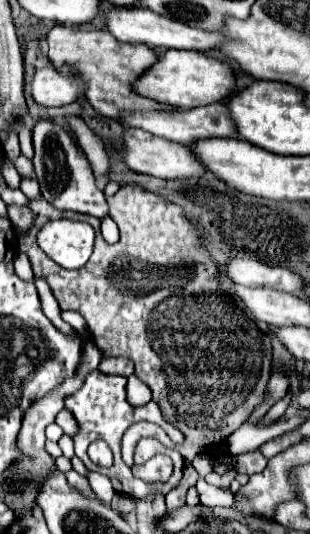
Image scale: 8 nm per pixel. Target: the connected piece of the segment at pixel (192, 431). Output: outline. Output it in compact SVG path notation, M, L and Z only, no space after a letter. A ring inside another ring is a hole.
M124 184L110 198L108 206L112 220L120 228L118 244L104 242L96 218L70 210L56 210L42 196L32 198L28 200L28 208L34 214L34 224L18 238L18 248L30 258L34 276L48 282L60 308L76 310L86 318L88 330L104 356L126 356L134 360L136 376L150 386L154 402L160 404L164 418L184 434L184 442L176 448L186 460L192 460L238 430L250 418L254 408L264 402L272 372L270 336L262 332L256 322L236 306L234 298L220 288L220 270L204 248L204 230L192 224L178 204L140 188L138 184ZM56 218L88 222L96 230L94 252L78 270L64 270L56 262L48 262L48 256L36 244L36 232L48 220Z

